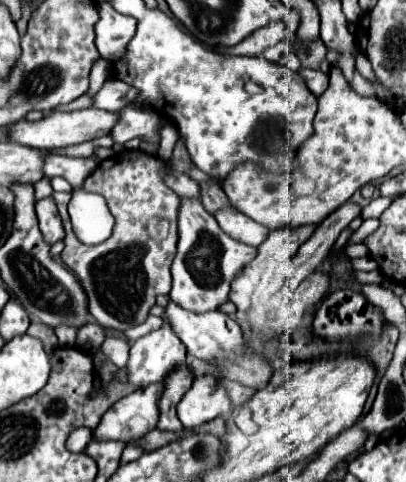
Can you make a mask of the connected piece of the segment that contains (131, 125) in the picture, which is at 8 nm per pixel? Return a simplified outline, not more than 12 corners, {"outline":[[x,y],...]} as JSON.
{"outline":[[124,107],[116,143],[142,139],[160,147],[160,115]]}

